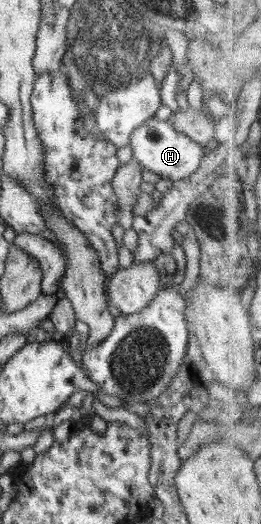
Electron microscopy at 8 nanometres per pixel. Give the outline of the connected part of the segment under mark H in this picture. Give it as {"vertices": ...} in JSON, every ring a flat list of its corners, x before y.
{"vertices":[[156,117,146,120,142,126,138,126,136,130,132,131,129,145,132,149,133,158,144,169,151,170,161,178,172,181,195,177,207,151,184,133,174,130,171,121,160,121]]}

